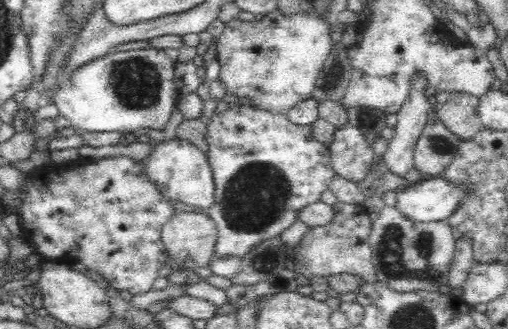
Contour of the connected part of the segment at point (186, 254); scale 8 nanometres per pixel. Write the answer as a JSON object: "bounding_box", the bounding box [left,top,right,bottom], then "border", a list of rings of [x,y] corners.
{"bounding_box":[161,211,218,270],"border":[[[196,211],[175,212],[161,230],[161,239],[170,262],[177,263],[183,270],[207,266],[214,257],[213,250],[218,237],[218,229],[209,215]]]}

